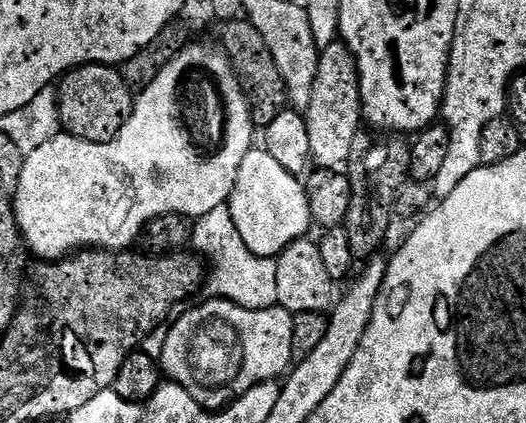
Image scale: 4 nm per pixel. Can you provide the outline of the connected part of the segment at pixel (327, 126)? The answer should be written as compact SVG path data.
M342 41L320 50L317 77L313 80L313 97L309 97L305 118L312 164L319 169L342 168L351 156L353 141L360 135L364 122L363 103L359 100L359 77L352 56Z

